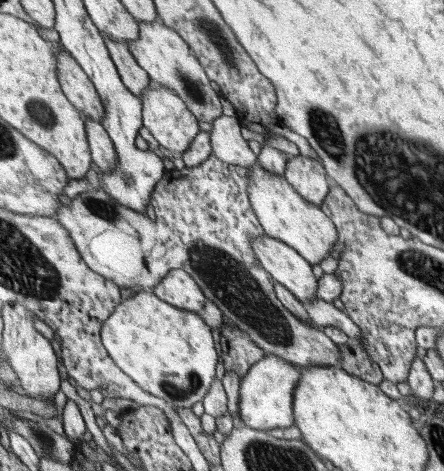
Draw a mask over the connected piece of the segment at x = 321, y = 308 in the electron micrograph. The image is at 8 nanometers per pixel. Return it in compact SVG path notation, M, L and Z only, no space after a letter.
M316 298L313 302L305 304L309 311L311 322L319 328L335 326L345 332L357 345L363 339L363 332L359 325L344 311L332 303Z

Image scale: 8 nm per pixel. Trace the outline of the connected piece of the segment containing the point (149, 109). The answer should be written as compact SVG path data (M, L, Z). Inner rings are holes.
M152 81L141 98L144 104L144 126L153 133L160 145L174 155L187 152L200 130L198 119L186 102L172 88L158 84L158 81Z

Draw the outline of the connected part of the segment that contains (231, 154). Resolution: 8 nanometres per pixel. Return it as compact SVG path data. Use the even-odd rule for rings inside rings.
M237 114L222 115L220 119L215 120L211 129L213 152L229 164L250 168L259 163L258 154L250 147L250 142L243 138L240 120Z

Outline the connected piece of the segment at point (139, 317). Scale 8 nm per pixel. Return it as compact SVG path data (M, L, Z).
M138 291L133 298L123 298L116 311L105 321L101 340L108 349L109 356L117 366L146 392L163 399L172 408L193 408L197 402L205 401L217 378L219 352L215 348L215 338L211 326L201 318L200 313L191 312L177 305L161 300L153 291Z

